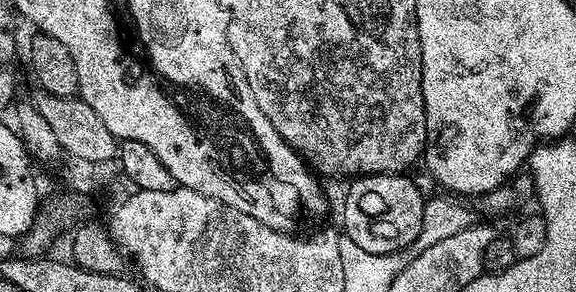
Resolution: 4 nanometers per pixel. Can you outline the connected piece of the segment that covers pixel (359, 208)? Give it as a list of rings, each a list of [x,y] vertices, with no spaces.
[[[390,173],[388,175],[363,175],[352,180],[353,183],[349,187],[349,192],[345,195],[345,231],[349,234],[348,242],[354,247],[359,249],[365,249],[367,253],[371,254],[391,254],[393,252],[400,252],[405,246],[404,243],[410,243],[410,245],[416,244],[419,233],[421,232],[421,226],[423,225],[423,217],[425,216],[425,205],[427,202],[426,196],[421,196],[421,191],[415,184],[409,180],[410,176],[405,173]]]

